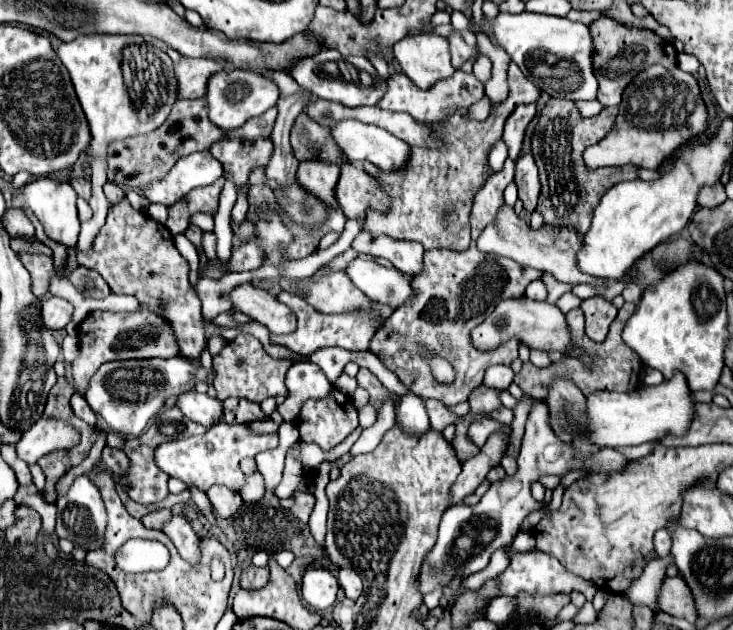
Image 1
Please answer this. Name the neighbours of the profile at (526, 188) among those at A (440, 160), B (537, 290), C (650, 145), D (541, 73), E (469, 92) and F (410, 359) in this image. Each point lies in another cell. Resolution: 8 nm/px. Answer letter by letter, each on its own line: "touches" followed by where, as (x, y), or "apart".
A: apart
B: apart
C: apart
D: apart
E: apart
F: touches (514, 172)

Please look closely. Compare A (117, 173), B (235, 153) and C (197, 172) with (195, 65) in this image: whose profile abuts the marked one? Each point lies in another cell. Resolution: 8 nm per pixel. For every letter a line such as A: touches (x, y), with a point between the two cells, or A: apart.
A: touches (191, 98)
B: apart
C: apart

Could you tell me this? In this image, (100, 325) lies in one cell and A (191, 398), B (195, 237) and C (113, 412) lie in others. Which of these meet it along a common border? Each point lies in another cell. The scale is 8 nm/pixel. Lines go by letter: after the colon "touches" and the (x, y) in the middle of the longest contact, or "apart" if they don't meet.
A: apart
B: apart
C: touches (125, 359)

